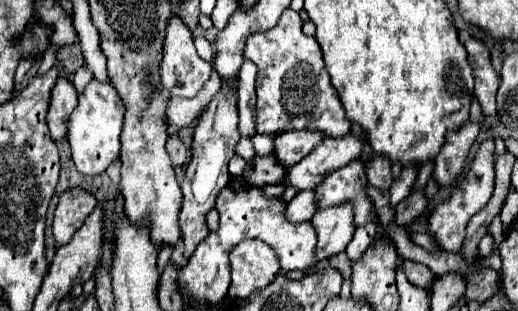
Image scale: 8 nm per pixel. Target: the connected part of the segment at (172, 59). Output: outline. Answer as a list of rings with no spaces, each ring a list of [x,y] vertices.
[[[175,16],[169,20],[167,26],[167,38],[165,38],[165,48],[163,48],[163,62],[161,62],[161,86],[167,88],[173,96],[181,98],[193,98],[197,92],[203,88],[211,74],[211,64],[199,58],[195,46],[193,46],[193,36],[191,32],[181,24],[181,20]]]

